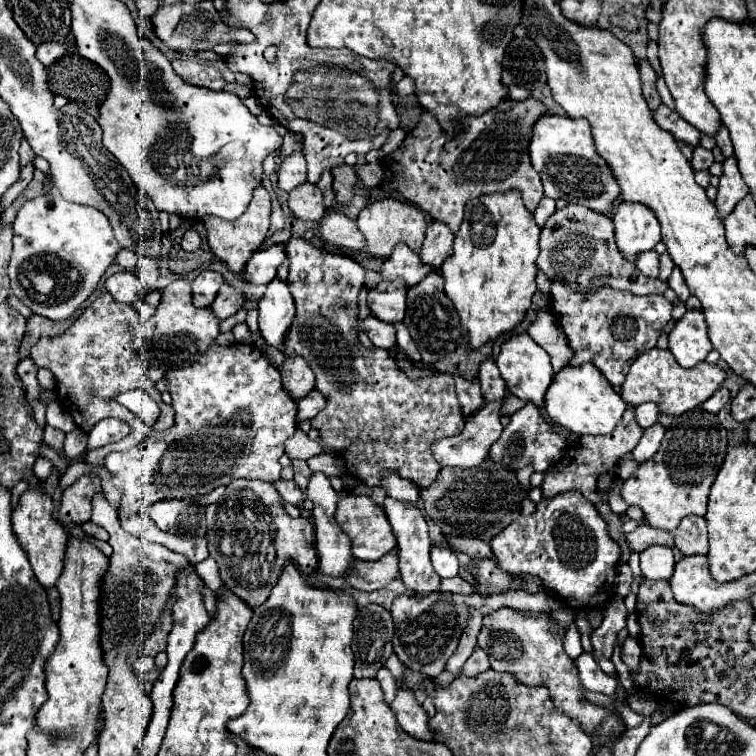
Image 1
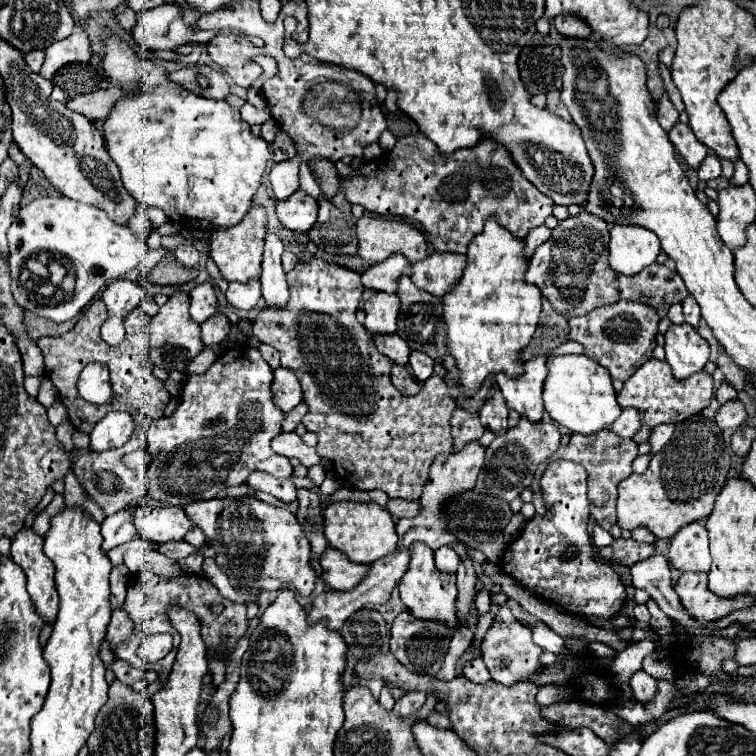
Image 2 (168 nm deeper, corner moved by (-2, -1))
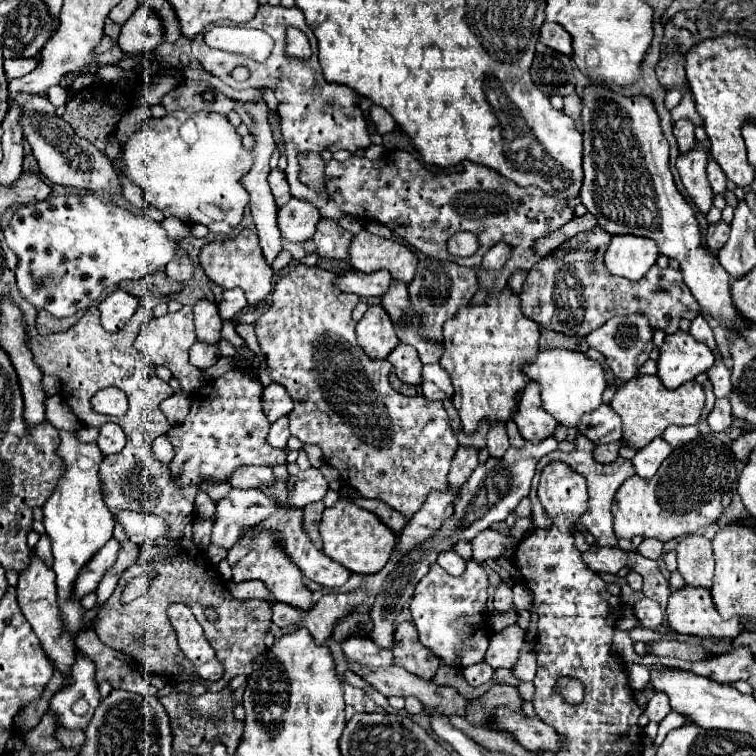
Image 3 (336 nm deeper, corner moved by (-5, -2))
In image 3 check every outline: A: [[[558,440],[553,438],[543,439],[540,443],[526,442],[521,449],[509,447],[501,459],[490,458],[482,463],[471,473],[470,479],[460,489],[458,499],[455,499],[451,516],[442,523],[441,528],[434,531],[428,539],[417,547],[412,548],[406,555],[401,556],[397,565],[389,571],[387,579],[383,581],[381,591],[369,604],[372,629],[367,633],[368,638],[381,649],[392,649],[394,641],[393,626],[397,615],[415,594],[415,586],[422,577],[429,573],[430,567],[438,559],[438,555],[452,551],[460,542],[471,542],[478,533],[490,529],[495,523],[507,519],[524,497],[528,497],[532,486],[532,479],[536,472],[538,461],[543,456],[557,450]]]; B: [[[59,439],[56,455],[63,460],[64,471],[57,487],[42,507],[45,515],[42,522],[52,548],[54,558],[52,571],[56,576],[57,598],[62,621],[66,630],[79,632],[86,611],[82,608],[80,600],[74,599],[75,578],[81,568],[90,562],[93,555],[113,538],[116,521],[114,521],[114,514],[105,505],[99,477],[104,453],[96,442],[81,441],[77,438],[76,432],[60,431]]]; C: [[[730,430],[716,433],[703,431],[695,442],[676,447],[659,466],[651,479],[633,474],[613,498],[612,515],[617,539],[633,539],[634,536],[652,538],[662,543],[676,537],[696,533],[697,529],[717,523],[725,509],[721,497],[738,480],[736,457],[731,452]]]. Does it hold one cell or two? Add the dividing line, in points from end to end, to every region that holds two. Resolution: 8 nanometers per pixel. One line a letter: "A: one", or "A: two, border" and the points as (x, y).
A: one
B: one
C: one

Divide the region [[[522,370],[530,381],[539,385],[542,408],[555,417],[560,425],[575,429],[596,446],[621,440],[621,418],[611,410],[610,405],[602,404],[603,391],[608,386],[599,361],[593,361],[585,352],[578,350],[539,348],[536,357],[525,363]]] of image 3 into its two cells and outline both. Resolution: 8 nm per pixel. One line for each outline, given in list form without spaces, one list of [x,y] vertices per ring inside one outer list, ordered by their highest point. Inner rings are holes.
[[[539,348],[536,357],[525,363],[522,370],[530,381],[539,385],[542,408],[570,429],[576,428],[580,416],[601,406],[603,391],[608,387],[602,364],[578,350]]]
[[[601,404],[599,408],[580,416],[575,430],[599,446],[621,440],[622,422],[619,415],[611,410],[610,405]]]

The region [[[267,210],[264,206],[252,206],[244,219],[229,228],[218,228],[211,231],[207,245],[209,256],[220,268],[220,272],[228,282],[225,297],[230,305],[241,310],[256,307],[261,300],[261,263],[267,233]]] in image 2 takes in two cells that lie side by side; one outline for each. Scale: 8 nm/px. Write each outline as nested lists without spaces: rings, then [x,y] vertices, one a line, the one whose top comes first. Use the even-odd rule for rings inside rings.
[[[252,206],[244,219],[229,228],[218,228],[211,231],[207,245],[209,256],[220,268],[220,272],[228,283],[249,282],[251,278],[261,277],[261,263],[267,233],[267,210],[264,206]]]
[[[251,278],[249,282],[228,283],[225,297],[230,305],[241,310],[250,310],[256,307],[261,300],[261,283],[259,278]]]

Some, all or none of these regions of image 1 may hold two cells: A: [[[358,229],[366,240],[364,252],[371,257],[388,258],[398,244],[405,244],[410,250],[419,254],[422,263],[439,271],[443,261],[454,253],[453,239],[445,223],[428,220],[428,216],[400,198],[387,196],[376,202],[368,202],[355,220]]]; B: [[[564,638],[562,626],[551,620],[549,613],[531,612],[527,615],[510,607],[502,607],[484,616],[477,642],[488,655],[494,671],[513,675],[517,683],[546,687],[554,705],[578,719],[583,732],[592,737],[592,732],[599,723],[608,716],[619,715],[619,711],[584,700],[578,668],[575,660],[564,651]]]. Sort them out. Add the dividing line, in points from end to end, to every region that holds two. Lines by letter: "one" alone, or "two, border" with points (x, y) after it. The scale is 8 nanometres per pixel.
A: two, border (428, 220), (426, 222), (424, 240), (418, 253)
B: one

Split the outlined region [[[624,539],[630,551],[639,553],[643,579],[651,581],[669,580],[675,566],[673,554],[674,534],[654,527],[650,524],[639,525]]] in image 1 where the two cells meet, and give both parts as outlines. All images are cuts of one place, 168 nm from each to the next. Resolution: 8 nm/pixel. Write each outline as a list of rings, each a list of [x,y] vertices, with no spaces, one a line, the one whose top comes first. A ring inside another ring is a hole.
[[[647,523],[639,525],[636,530],[625,534],[624,539],[630,548],[629,550],[636,553],[643,553],[652,545],[665,545],[674,548],[673,533],[650,527],[650,524]]]
[[[652,545],[652,547],[639,553],[643,579],[651,581],[669,580],[672,577],[675,559],[671,547],[665,545]]]

